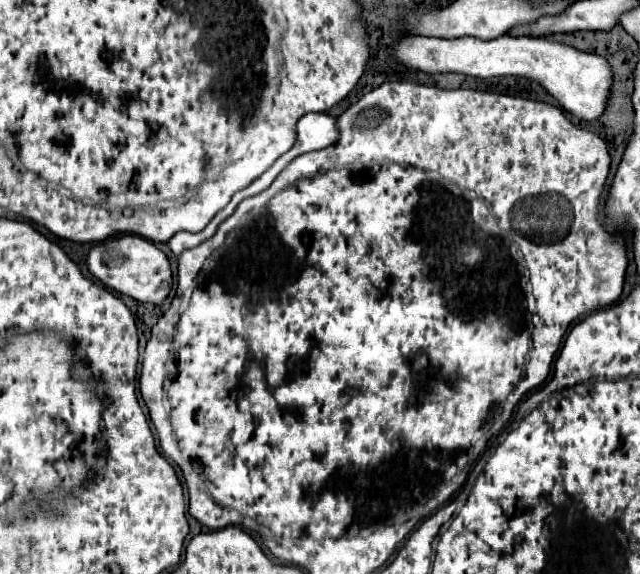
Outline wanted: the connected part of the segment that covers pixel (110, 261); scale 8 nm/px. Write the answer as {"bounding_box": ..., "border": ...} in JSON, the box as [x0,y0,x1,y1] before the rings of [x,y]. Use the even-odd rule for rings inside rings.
{"bounding_box":[87,233,173,303],"border":[[[125,233],[97,243],[87,253],[87,267],[105,287],[141,303],[161,303],[171,291],[173,275],[167,255],[141,235]]]}

